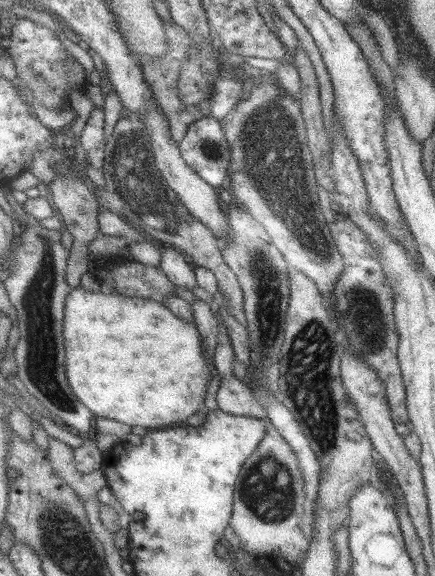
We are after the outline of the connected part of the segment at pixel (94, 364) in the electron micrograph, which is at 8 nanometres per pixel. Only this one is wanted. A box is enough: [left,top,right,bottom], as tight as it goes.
[65,287,216,428]

